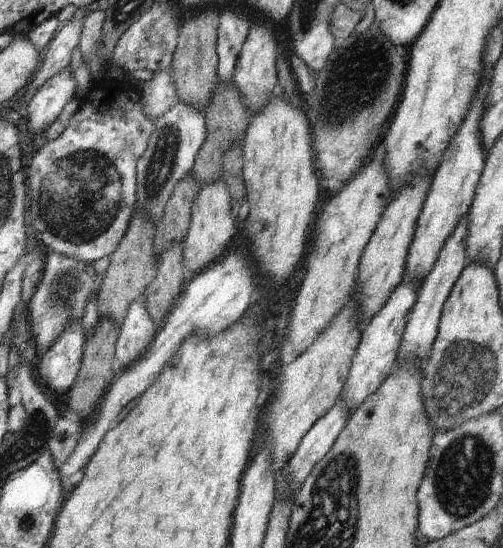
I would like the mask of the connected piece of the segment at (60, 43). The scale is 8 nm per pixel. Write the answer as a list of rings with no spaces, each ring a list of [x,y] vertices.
[[[83,19],[69,21],[56,37],[49,43],[48,48],[43,53],[40,69],[34,74],[34,77],[27,87],[26,100],[41,88],[47,80],[53,78],[58,72],[61,72],[70,63],[74,63],[75,52],[81,40]]]

